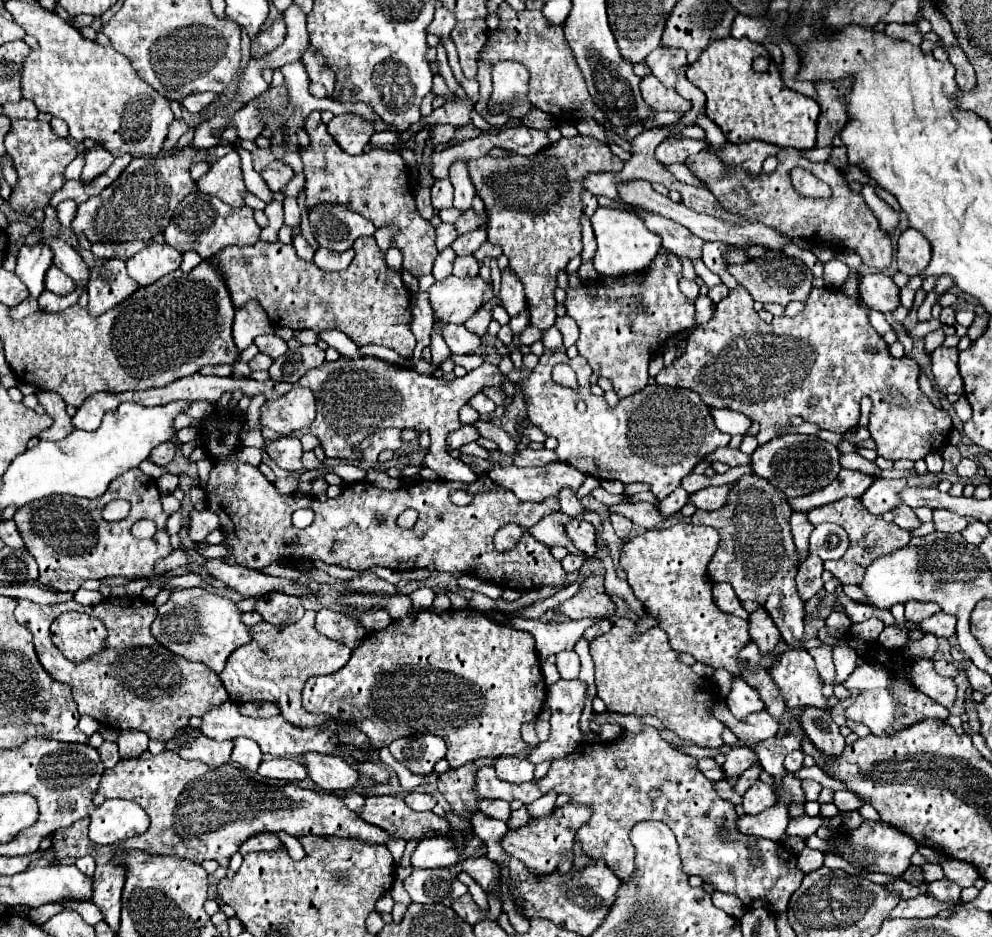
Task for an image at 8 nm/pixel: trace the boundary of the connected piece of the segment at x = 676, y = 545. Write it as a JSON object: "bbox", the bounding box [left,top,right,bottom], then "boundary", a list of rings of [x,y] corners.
{"bbox":[620,522,790,722],"boundary":[[[678,522],[660,530],[646,530],[624,544],[620,552],[620,566],[628,574],[628,584],[632,586],[636,598],[644,602],[646,614],[656,618],[658,626],[668,634],[672,650],[688,652],[706,666],[740,674],[748,684],[752,684],[752,688],[758,690],[768,714],[780,722],[790,708],[784,706],[778,686],[772,682],[770,670],[750,668],[748,662],[738,658],[738,652],[750,642],[748,622],[722,612],[712,600],[712,584],[706,564],[716,552],[718,540],[716,530],[710,526],[694,526],[688,522]]]}

